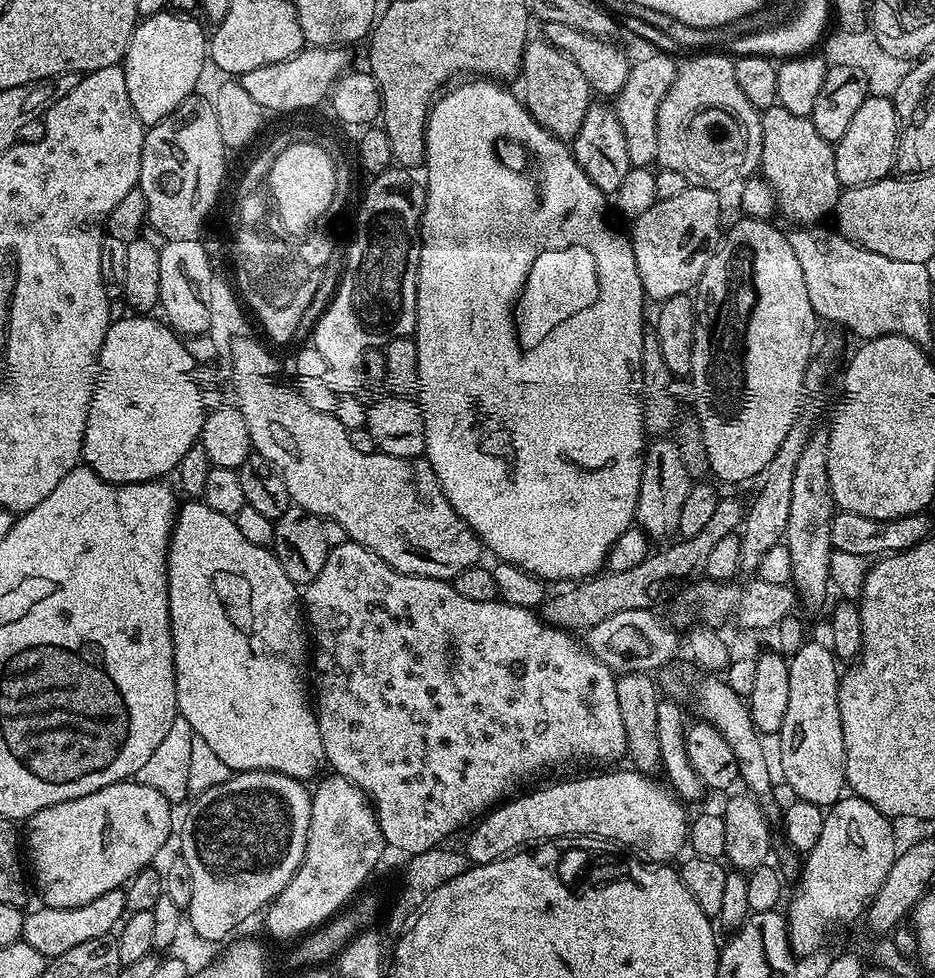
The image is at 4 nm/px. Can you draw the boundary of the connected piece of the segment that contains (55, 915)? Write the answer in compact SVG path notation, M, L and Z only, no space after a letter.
M120 890L102 894L102 898L94 898L94 902L86 902L86 906L39 907L25 915L22 939L30 946L34 946L34 950L49 958L66 954L66 950L71 950L81 942L90 942L90 938L109 935L126 916L125 895Z

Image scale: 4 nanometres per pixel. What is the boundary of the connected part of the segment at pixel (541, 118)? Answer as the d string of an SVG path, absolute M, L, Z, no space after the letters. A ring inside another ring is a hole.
M542 38L529 39L524 48L524 57L520 63L518 81L524 87L522 103L532 115L538 127L543 128L548 136L559 142L571 142L582 130L582 118L593 103L592 87L582 78L582 72L574 62Z

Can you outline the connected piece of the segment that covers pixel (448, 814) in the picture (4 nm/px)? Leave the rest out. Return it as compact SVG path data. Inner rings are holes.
M356 538L347 539L329 547L324 565L313 580L307 581L305 588L308 589L302 592L310 644L314 649L314 711L318 730L322 734L325 761L329 765L332 763L339 775L352 780L368 793L376 809L376 821L384 835L385 844L410 850L412 856L422 854L422 850L443 845L447 841L444 839L459 824L464 823L468 815L495 805L509 795L508 788L534 775L539 768L548 768L551 764L560 764L575 756L604 760L625 753L628 743L622 730L622 714L618 710L618 690L613 669L581 641L580 645L567 627L549 622L539 611L523 604L512 604L503 598L480 600L484 598L469 594L459 587L456 589L448 580L423 576L420 572L403 572L390 561L383 560L380 557L383 555L375 547Z

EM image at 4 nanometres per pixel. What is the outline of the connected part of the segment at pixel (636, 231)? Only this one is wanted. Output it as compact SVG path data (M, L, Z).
M689 186L685 192L678 194L678 198L657 201L631 225L634 262L638 266L638 278L642 278L644 295L649 301L669 302L687 297L687 292L691 288L699 289L704 277L709 275L717 259L716 251L720 248L720 204L716 200L719 200L717 193Z

